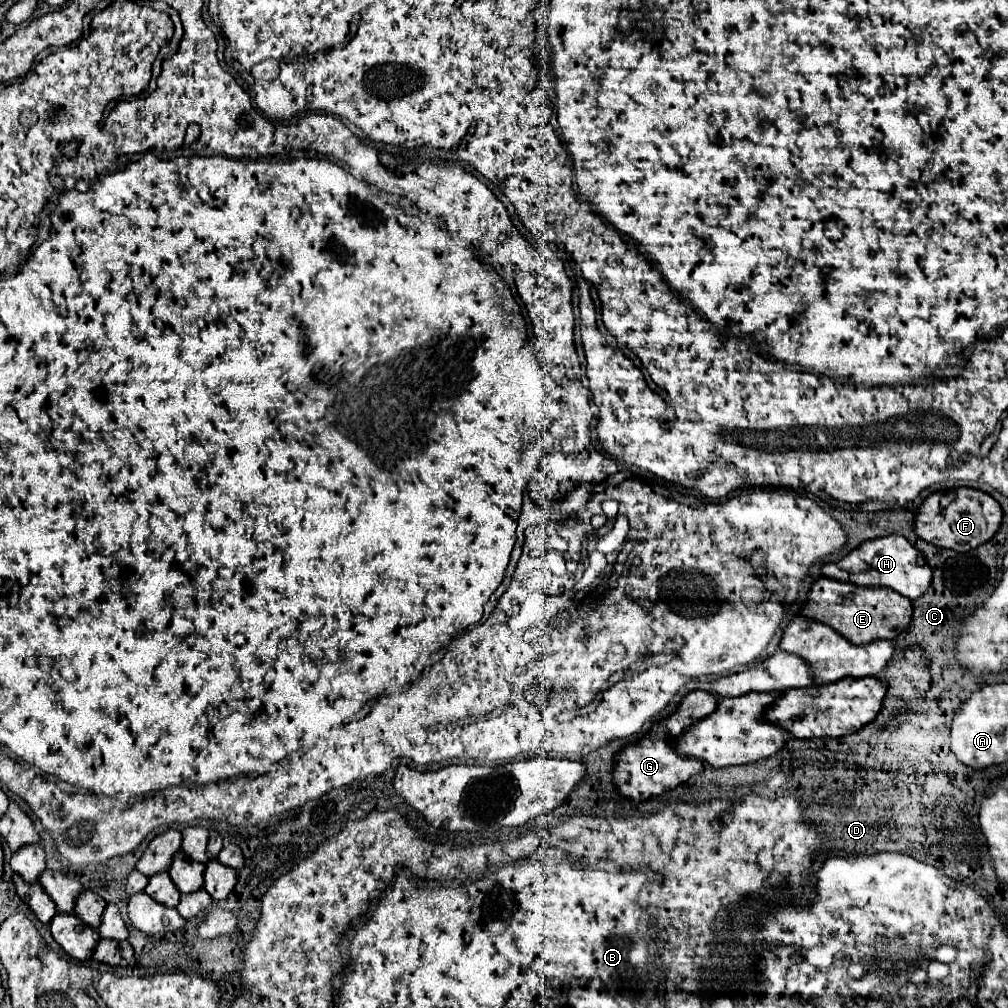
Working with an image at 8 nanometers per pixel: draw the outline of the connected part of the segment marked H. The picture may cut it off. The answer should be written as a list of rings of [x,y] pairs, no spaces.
[[[887,535],[873,541],[865,541],[851,553],[847,553],[841,561],[827,563],[823,567],[823,575],[837,581],[851,581],[855,585],[891,587],[893,591],[909,597],[911,601],[927,593],[933,581],[933,571],[925,561],[925,555],[917,547],[913,547],[903,535]]]

